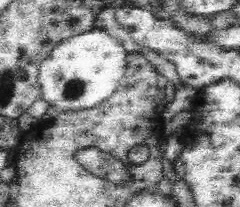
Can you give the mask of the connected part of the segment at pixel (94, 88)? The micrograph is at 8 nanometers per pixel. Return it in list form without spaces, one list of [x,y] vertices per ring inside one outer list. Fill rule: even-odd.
[[[89,30],[61,40],[40,63],[37,81],[41,98],[58,112],[92,109],[109,100],[127,71],[126,51],[118,39],[102,30]]]

